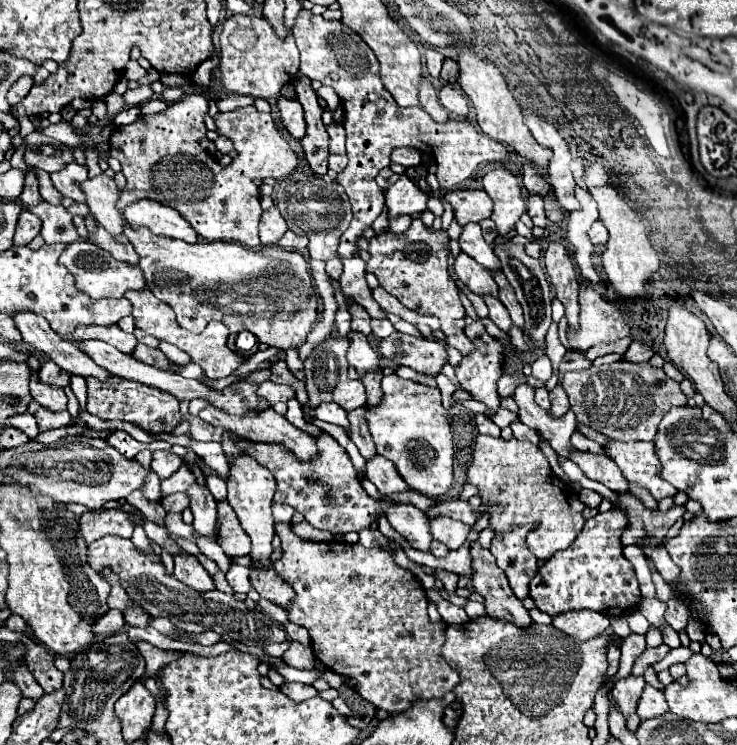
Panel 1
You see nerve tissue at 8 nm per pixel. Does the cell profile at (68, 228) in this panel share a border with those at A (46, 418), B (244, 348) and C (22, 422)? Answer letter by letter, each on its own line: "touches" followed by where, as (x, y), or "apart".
A: apart
B: apart
C: apart

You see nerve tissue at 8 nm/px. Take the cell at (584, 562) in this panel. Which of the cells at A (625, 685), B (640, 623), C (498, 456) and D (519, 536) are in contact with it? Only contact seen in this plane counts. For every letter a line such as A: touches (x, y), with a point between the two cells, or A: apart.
A: apart
B: touches (631, 611)
C: touches (569, 544)
D: touches (531, 580)

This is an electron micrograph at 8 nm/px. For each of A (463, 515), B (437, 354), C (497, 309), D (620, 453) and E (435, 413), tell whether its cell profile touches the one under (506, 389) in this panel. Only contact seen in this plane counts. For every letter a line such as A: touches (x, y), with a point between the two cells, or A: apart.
A: apart
B: apart
C: apart
D: apart
E: apart

